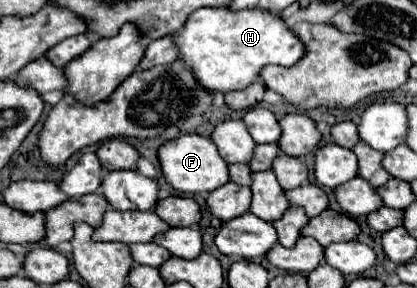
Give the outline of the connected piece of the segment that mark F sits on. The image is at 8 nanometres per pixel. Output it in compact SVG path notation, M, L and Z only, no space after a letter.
M183 134L175 140L165 142L159 150L159 160L165 180L179 192L213 192L215 188L229 182L229 164L219 156L213 140L199 134Z

